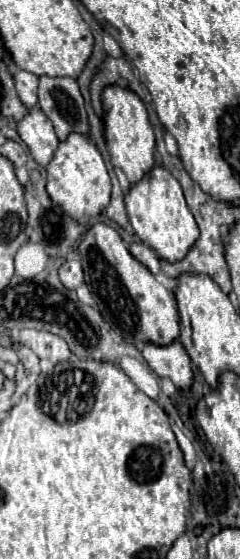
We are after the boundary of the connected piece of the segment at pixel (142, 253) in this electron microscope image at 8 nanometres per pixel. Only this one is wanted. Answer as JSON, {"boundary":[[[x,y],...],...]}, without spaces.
{"boundary":[[[133,242],[133,244],[129,246],[129,252],[131,252],[145,268],[149,268],[151,274],[157,274],[157,272],[159,272],[159,258],[157,258],[157,254],[155,254],[149,246],[145,246],[145,244],[141,244],[141,242]]]}

